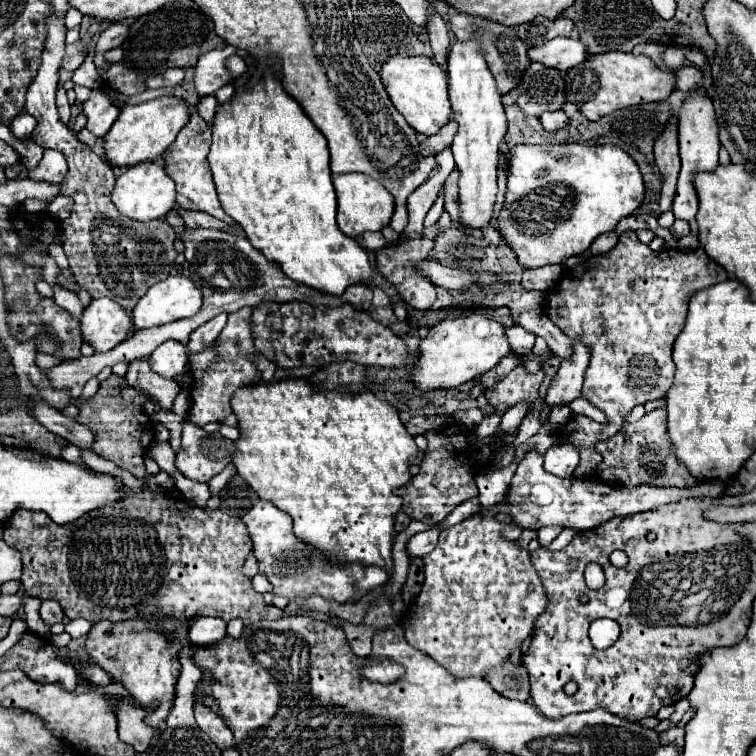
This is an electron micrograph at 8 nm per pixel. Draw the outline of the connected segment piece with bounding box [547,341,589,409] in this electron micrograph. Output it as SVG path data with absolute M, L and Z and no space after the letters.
M573 341L573 355L561 361L557 375L553 377L549 391L547 391L547 405L549 409L569 405L571 401L581 397L583 387L583 373L589 361L589 349L581 341Z

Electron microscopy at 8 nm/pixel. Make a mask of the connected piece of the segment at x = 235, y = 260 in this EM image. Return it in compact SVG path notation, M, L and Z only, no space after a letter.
M215 229L189 231L185 235L185 259L189 261L189 273L191 273L189 279L193 279L197 289L203 293L203 307L193 317L173 321L173 323L167 323L163 327L137 331L131 339L125 339L113 351L95 353L91 357L81 357L77 361L55 365L47 371L51 385L55 385L55 389L67 389L71 399L77 399L83 391L83 385L91 377L95 377L103 367L113 367L119 361L131 363L135 359L149 357L167 339L175 339L175 341L187 345L189 335L197 327L201 327L205 321L211 321L213 317L217 317L217 313L235 313L243 307L255 307L261 301L281 301L281 303L283 301L305 301L309 305L327 305L327 307L337 307L339 303L349 303L359 311L369 311L371 299L373 299L373 289L365 283L349 285L345 289L345 293L339 297L329 295L329 293L321 293L321 291L315 291L311 287L303 285L303 283L297 283L297 281L289 279L275 261L267 259L259 249L255 249L247 237L225 233L225 231L215 231Z

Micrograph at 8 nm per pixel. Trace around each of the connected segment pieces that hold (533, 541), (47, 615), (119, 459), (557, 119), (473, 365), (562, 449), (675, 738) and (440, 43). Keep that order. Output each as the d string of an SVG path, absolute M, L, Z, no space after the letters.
M523 531L521 537L517 539L517 543L521 543L521 547L527 549L527 551L535 551L535 549L541 547L539 541L537 541L537 533L535 531Z
M43 601L39 613L47 625L59 623L63 619L63 609L61 609L61 605L57 605L57 601Z
M111 375L107 381L101 383L99 391L91 399L77 403L77 407L79 407L77 421L83 425L89 425L89 429L95 435L91 449L97 455L113 461L117 467L129 471L137 479L145 477L143 457L155 439L151 419L143 411L145 401L147 401L147 397L143 393L137 393L137 389L131 389L131 385L125 381L125 377Z
M553 111L553 113L543 113L541 115L541 123L547 131L557 131L563 129L567 125L567 115L563 111Z
M481 313L441 321L431 327L429 335L419 343L419 359L413 365L409 379L419 391L425 393L435 389L455 389L493 369L505 355L509 355L509 351L511 347L505 337L505 327L483 317Z
M557 441L545 453L545 471L557 477L571 477L579 465L577 447L571 441Z
M674 726L660 733L660 745L668 745L670 743L679 743L679 745L683 745L685 736L684 730L685 726Z
M435 11L429 15L429 41L431 41L431 49L433 49L433 59L437 59L437 65L441 65L445 69L447 65L447 53L449 53L449 29L447 23L441 19L441 15L437 15Z

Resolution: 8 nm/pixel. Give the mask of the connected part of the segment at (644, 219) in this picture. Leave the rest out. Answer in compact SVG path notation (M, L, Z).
M629 215L629 217L621 219L619 225L617 225L617 233L621 235L621 233L625 233L625 231L629 231L629 229L633 229L633 231L651 229L657 237L665 239L665 243L667 243L669 247L675 247L675 245L677 245L677 239L673 239L671 233L669 233L669 229L663 229L663 227L657 223L655 217L649 217L649 215Z

